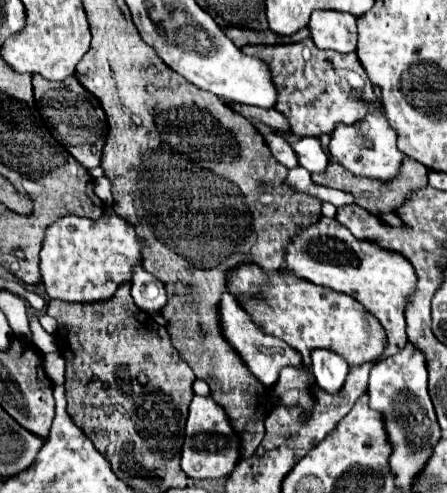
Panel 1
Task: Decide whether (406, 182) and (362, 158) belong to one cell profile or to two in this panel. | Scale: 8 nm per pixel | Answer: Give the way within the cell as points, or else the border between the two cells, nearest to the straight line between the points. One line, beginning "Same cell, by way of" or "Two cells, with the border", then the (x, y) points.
Two cells, with the border (332, 160), (341, 164), (354, 176), (388, 183), (400, 175), (405, 156)

